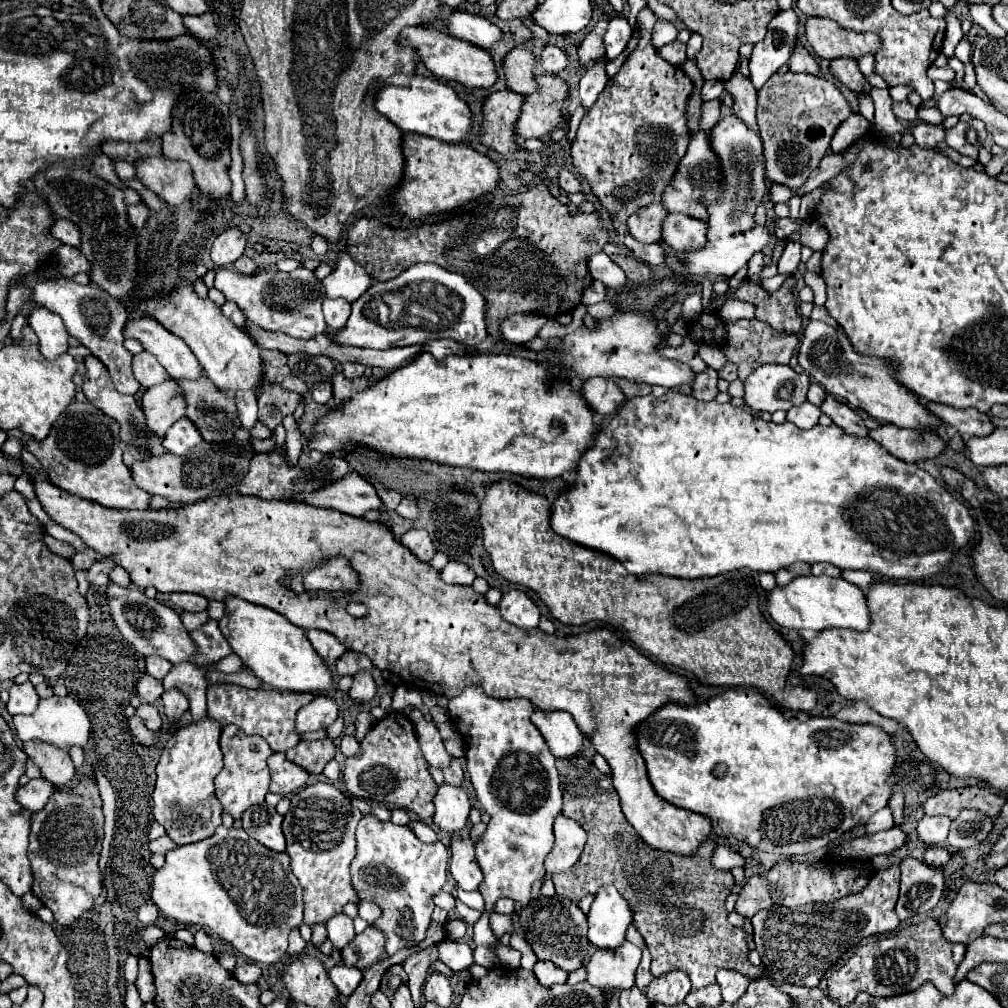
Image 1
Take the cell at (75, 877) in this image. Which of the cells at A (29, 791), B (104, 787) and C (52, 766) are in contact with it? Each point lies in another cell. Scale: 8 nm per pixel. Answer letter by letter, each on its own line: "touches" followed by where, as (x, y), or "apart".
A: touches (46, 802)
B: touches (103, 826)
C: touches (67, 786)

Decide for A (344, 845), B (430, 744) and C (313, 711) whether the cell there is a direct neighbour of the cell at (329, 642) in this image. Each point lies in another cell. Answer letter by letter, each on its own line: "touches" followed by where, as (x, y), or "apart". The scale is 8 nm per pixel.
A: apart
B: apart
C: apart

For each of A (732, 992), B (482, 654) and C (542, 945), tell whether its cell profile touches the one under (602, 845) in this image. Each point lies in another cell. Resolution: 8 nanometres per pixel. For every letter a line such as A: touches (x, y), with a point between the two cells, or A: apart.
A: touches (732, 969)
B: touches (639, 834)
C: touches (567, 898)

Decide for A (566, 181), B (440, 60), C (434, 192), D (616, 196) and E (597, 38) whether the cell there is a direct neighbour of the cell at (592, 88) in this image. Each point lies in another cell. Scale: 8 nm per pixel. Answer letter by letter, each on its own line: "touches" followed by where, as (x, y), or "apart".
A: apart
B: apart
C: apart
D: touches (598, 94)
E: touches (593, 61)

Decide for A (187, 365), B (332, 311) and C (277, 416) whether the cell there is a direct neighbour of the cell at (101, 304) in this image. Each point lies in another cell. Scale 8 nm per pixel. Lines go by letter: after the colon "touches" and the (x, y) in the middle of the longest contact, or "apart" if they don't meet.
A: touches (124, 327)
B: apart
C: apart

